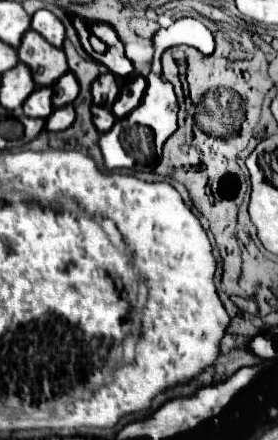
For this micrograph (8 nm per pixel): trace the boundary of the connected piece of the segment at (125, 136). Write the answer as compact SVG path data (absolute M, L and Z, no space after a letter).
M149 73L147 77L147 89L141 105L131 111L125 119L117 119L111 131L103 133L99 139L99 147L103 153L103 163L107 171L115 169L129 169L135 173L149 173L157 165L157 153L161 159L161 147L167 141L167 137L177 129L177 99L173 93L173 85L163 77L163 73L157 77Z

